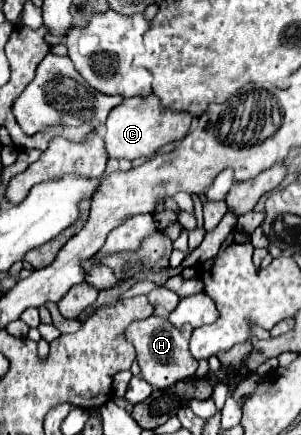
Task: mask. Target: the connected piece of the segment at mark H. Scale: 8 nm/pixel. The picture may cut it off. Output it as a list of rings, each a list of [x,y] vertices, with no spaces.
[[[155,314],[145,320],[131,322],[125,332],[125,340],[133,344],[137,350],[137,364],[141,368],[141,378],[147,380],[153,388],[163,390],[183,378],[193,376],[197,372],[197,358],[193,358],[189,352],[191,332],[193,328],[189,324],[177,328],[167,318],[159,318]]]

